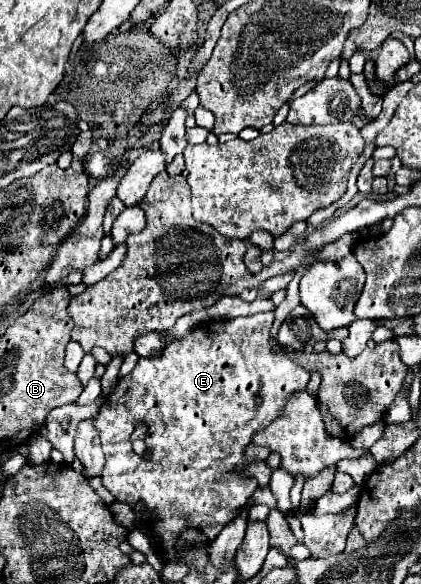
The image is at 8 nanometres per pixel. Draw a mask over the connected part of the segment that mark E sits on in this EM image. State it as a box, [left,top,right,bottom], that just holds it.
[94,311,310,559]

